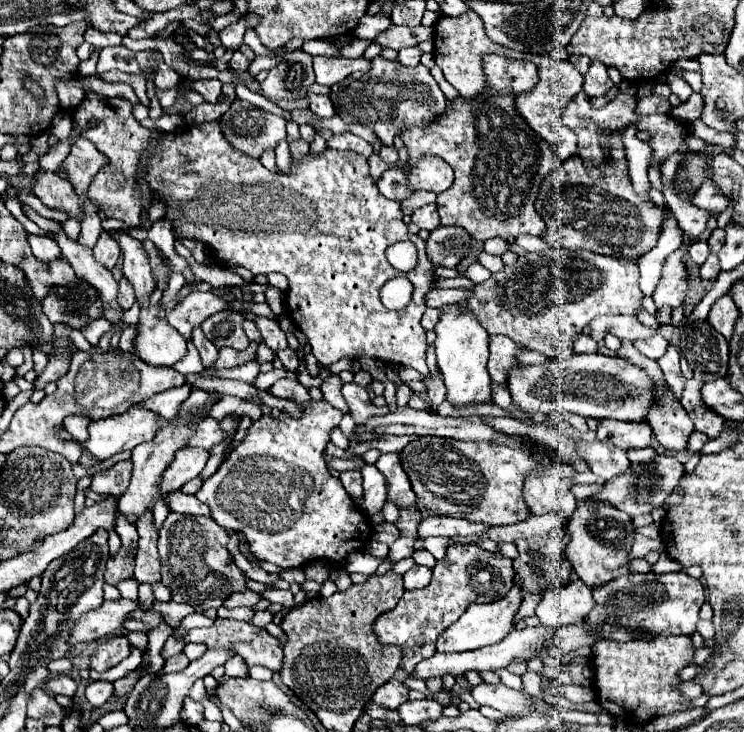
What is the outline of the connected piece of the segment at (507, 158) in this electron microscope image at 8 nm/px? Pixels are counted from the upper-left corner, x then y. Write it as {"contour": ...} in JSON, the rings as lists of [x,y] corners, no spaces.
{"contour":[[[485,54],[483,74],[487,78],[489,90],[481,92],[477,98],[471,100],[449,100],[449,110],[445,110],[445,114],[437,116],[433,122],[425,122],[425,126],[411,126],[409,130],[405,130],[405,134],[401,134],[401,140],[409,148],[411,156],[409,168],[417,162],[419,156],[425,156],[429,152],[441,156],[453,168],[453,186],[437,196],[437,212],[441,218],[441,226],[461,226],[471,234],[473,240],[489,240],[497,236],[507,240],[517,238],[521,234],[541,236],[545,232],[545,222],[535,210],[535,200],[539,194],[539,184],[547,174],[551,174],[551,170],[555,170],[559,160],[553,154],[549,142],[545,142],[539,134],[533,134],[533,130],[529,130],[529,124],[521,118],[521,114],[517,114],[515,108],[515,96],[533,90],[533,86],[539,82],[537,66],[525,60],[513,60],[499,54]]]}

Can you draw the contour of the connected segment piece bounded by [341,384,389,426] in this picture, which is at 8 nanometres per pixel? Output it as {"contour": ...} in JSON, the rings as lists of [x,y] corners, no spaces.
{"contour":[[[345,384],[341,392],[343,392],[343,398],[349,404],[349,414],[355,418],[355,422],[359,426],[365,426],[369,418],[383,416],[385,412],[389,412],[387,406],[383,406],[383,408],[373,406],[371,398],[367,396],[367,388],[361,388],[357,384]]]}

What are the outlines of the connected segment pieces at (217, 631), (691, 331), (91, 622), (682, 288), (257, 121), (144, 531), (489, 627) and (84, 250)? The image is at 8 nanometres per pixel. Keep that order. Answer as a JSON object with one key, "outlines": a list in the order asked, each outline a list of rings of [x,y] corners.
{"outlines":[[[[219,618],[211,628],[195,628],[195,630],[187,630],[179,636],[185,644],[189,642],[201,642],[207,648],[225,648],[225,646],[233,646],[233,650],[237,650],[237,654],[241,654],[249,666],[265,666],[273,672],[281,670],[281,660],[283,660],[283,650],[279,644],[279,638],[271,636],[267,630],[257,628],[253,624],[247,622],[239,622],[239,620],[223,620]]],[[[707,320],[681,322],[679,352],[689,362],[693,374],[701,382],[727,376],[727,340],[709,326]]],[[[105,600],[103,606],[91,610],[85,618],[81,618],[81,622],[77,622],[77,626],[73,626],[73,646],[83,642],[89,644],[109,634],[119,634],[123,630],[125,616],[135,608],[139,608],[139,602],[133,600]]],[[[682,245],[673,257],[668,257],[662,269],[661,282],[657,284],[653,292],[653,302],[657,308],[669,306],[677,308],[683,304],[683,298],[687,294],[687,266],[685,266],[686,250],[688,246]]],[[[235,100],[233,106],[229,108],[229,112],[225,112],[219,122],[221,122],[221,128],[225,130],[223,134],[231,142],[231,146],[245,152],[247,156],[257,156],[259,158],[263,150],[275,148],[277,142],[285,138],[285,118],[275,116],[271,112],[265,112],[265,110],[253,106],[245,100]]],[[[153,510],[137,522],[139,532],[139,548],[137,548],[137,562],[135,562],[135,580],[155,584],[161,580],[161,562],[159,562],[159,550],[157,550],[157,538],[159,532],[153,524]]],[[[515,580],[513,588],[509,590],[509,594],[505,598],[491,602],[491,604],[469,606],[467,612],[437,638],[437,652],[467,652],[467,650],[477,650],[483,646],[497,644],[501,638],[505,638],[509,634],[509,630],[513,626],[513,618],[521,606],[521,600],[523,600],[521,582]]],[[[63,226],[53,234],[53,240],[59,244],[63,256],[69,260],[69,264],[73,266],[75,274],[89,282],[99,294],[101,294],[101,300],[103,300],[103,306],[105,306],[105,318],[107,320],[119,320],[123,316],[123,310],[119,308],[117,304],[117,282],[113,280],[113,274],[111,270],[105,270],[105,266],[101,266],[95,258],[93,258],[93,252],[91,248],[79,244],[77,240],[69,238],[63,230]]]]}

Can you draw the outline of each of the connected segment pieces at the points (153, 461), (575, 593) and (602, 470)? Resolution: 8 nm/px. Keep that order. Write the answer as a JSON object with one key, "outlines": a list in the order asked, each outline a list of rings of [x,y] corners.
{"outlines":[[[[189,422],[189,424],[185,424],[185,426],[173,426],[173,424],[169,424],[167,428],[163,428],[161,432],[157,432],[151,442],[141,444],[141,446],[137,446],[137,448],[133,450],[133,456],[131,456],[131,460],[133,460],[133,464],[135,464],[133,480],[131,480],[127,492],[119,498],[119,510],[121,510],[123,516],[127,516],[127,520],[129,520],[131,524],[135,522],[135,518],[137,518],[139,514],[143,514],[145,510],[153,508],[155,500],[161,496],[161,494],[159,494],[159,488],[157,488],[157,484],[159,484],[159,480],[161,480],[161,474],[163,474],[163,470],[169,466],[169,462],[173,460],[173,454],[187,444],[187,438],[193,434],[193,426],[195,426],[195,422]]],[[[573,580],[567,586],[549,590],[541,604],[535,608],[543,626],[567,626],[579,624],[593,608],[593,590],[581,580]]],[[[577,440],[577,450],[579,450],[579,456],[591,468],[591,472],[597,474],[599,478],[603,478],[605,482],[619,474],[625,474],[625,470],[629,470],[629,460],[627,460],[625,450],[609,446],[607,442]]]]}

